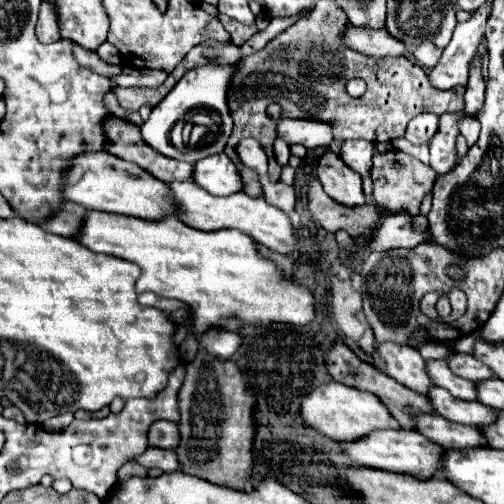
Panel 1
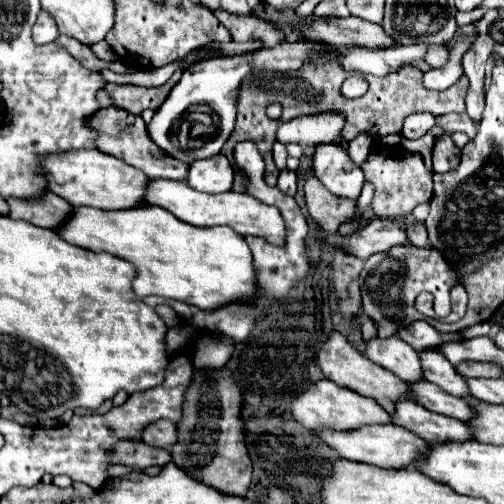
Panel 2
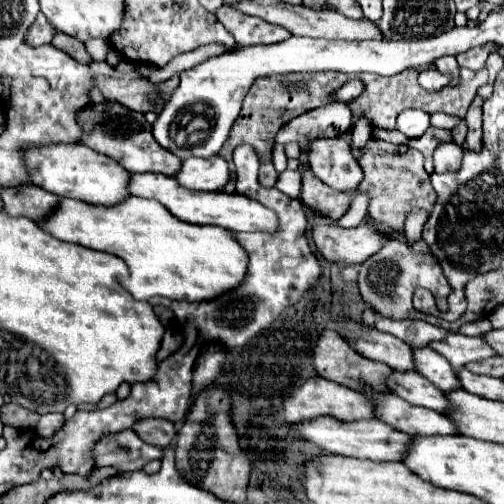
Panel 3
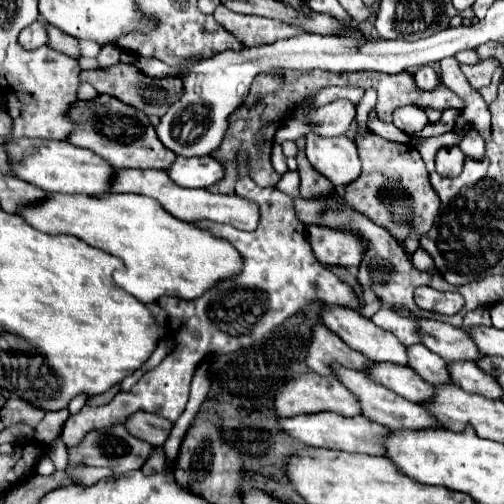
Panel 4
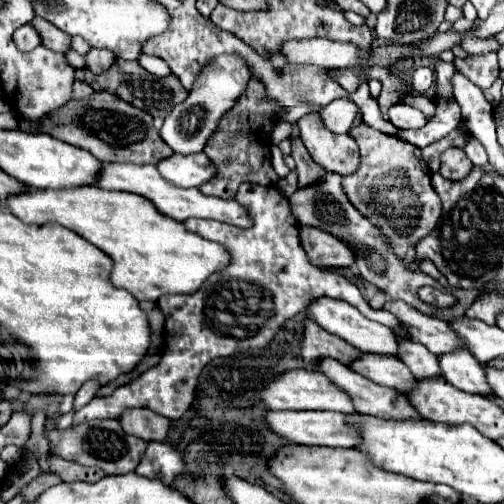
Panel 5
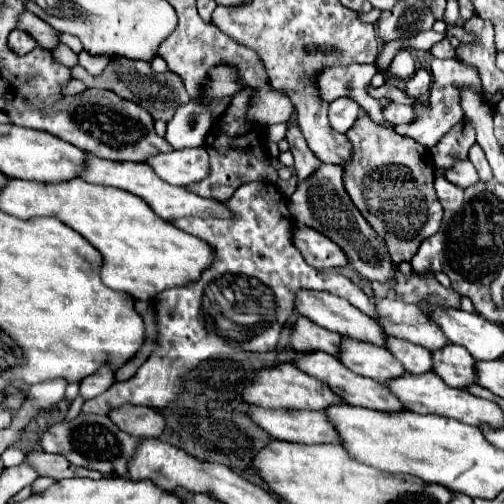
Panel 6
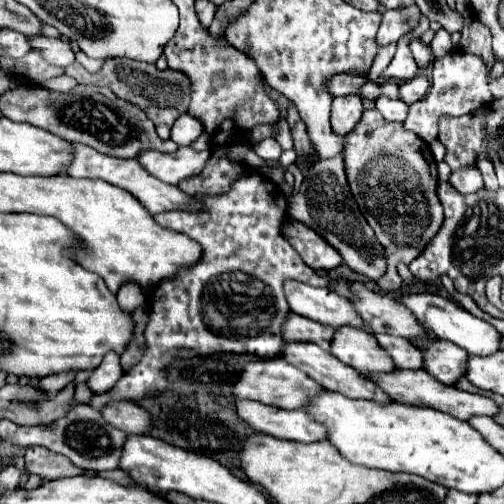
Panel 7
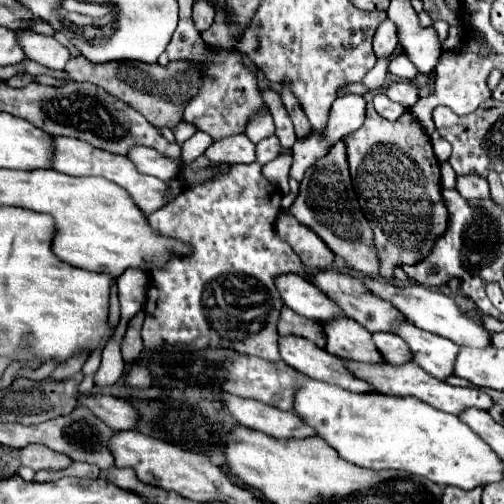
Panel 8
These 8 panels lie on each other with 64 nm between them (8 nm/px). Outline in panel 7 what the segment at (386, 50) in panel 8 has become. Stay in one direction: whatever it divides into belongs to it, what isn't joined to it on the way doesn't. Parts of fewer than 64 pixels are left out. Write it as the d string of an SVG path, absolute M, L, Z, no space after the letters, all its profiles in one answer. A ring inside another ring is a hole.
M416 4L402 6L398 10L386 10L384 18L382 18L382 26L380 26L378 36L376 36L378 46L386 46L386 44L398 40L400 36L404 36L408 30L418 28L420 14L422 12Z

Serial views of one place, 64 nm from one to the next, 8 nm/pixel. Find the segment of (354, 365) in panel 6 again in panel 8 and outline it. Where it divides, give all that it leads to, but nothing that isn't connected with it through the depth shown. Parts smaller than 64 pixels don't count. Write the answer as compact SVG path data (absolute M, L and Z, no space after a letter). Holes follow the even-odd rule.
M338 318L332 320L330 324L322 324L328 344L326 350L338 358L354 360L354 362L366 362L366 364L380 364L386 362L374 340L372 334L360 326L352 318Z

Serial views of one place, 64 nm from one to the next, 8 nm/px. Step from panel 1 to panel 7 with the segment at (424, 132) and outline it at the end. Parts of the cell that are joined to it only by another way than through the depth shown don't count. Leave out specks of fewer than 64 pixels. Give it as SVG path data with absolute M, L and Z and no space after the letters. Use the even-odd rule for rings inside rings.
M378 98L374 102L376 110L390 122L404 122L408 116L408 104L402 100L390 100L390 98Z

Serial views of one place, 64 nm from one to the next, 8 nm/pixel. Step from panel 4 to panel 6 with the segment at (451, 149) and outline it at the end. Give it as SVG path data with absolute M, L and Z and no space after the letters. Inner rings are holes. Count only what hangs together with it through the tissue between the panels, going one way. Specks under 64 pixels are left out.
M460 160L460 164L454 164L452 168L446 168L444 176L460 188L468 188L468 186L474 186L478 182L476 168L472 168L470 160Z

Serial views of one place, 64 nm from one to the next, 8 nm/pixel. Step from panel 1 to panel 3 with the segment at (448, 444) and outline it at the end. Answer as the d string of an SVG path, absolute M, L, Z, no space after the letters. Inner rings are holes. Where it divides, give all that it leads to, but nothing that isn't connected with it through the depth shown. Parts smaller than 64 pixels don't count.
M384 394L380 400L378 396L370 396L376 402L376 416L390 424L396 430L402 430L410 436L448 436L458 434L452 420L444 414L432 412L428 408L420 408L408 404L396 394Z

